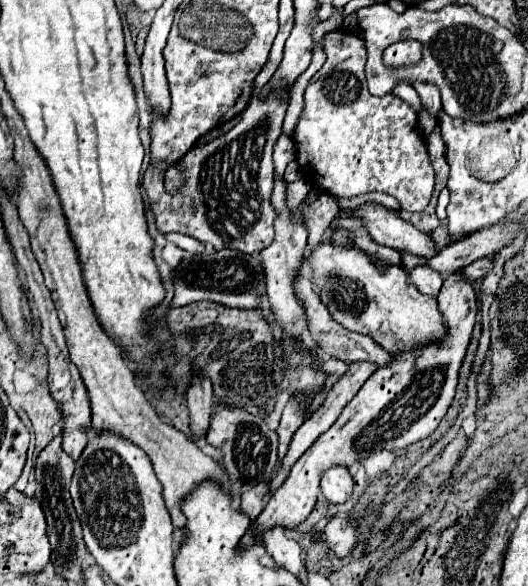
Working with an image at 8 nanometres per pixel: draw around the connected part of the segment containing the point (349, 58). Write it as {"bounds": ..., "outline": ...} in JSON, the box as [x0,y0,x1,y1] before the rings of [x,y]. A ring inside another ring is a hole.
{"bounds":[293,30,435,212],"outline":[[[347,30],[331,32],[325,36],[323,46],[327,62],[317,72],[319,76],[315,76],[305,90],[305,112],[299,118],[297,130],[293,134],[293,142],[297,146],[297,162],[301,166],[305,180],[309,180],[311,186],[323,192],[333,192],[345,198],[353,198],[367,192],[387,192],[401,202],[403,210],[409,212],[423,210],[429,204],[435,174],[429,162],[427,144],[419,134],[417,112],[405,100],[393,94],[385,96],[369,94],[363,72],[365,42],[357,38],[353,32]]]}

